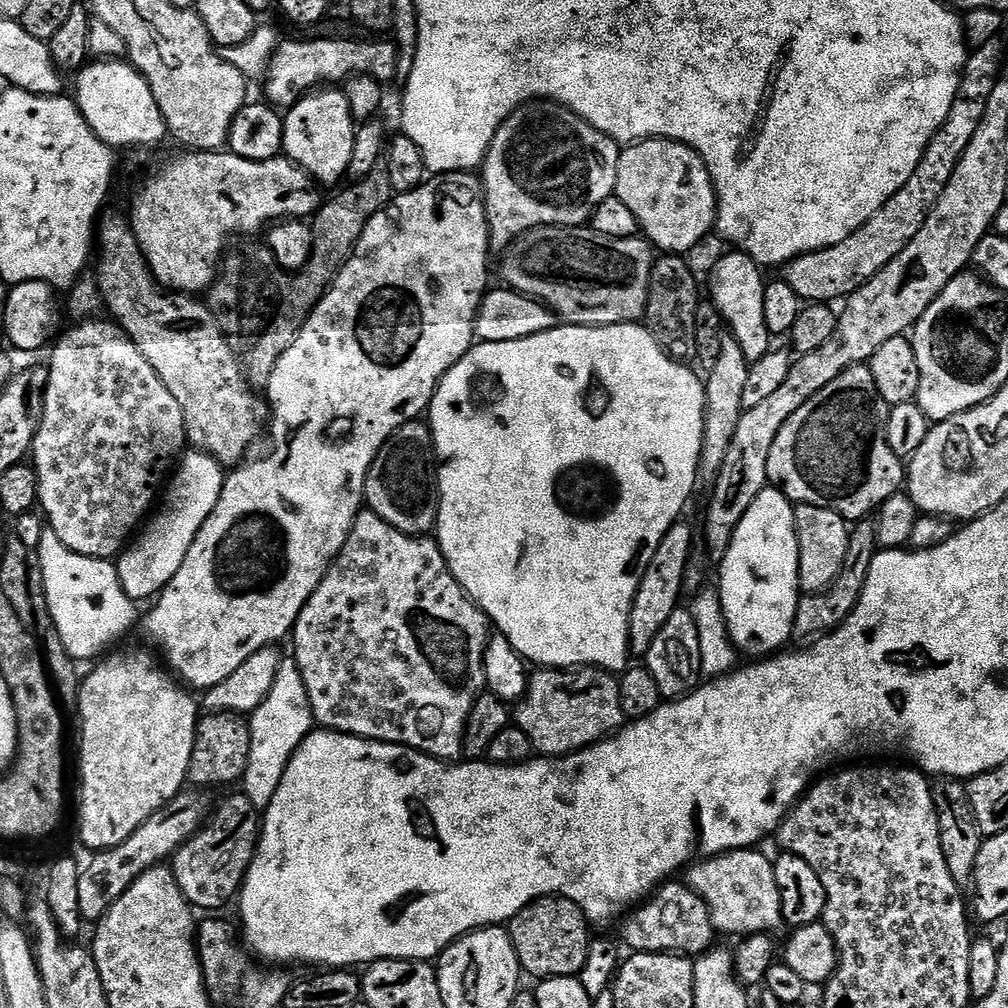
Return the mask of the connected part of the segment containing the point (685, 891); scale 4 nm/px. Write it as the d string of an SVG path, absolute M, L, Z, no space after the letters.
M676 882L665 883L655 895L623 917L619 925L619 939L625 949L632 948L628 950L633 953L667 952L695 958L713 947L715 940L712 939L717 939L718 933L710 922L710 910L706 902L702 902L702 898L698 898L698 894L694 894L694 890L687 883L672 883Z

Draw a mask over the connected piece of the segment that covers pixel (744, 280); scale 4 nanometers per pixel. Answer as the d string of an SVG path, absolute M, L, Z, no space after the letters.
M731 251L724 255L712 268L708 280L709 299L725 320L731 335L742 349L750 364L760 361L772 348L772 337L766 330L763 317L763 295L765 277L763 271L748 255Z

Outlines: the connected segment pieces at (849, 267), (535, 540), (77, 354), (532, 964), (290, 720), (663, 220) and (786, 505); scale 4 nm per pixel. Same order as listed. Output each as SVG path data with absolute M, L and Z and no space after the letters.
M997 38L986 42L986 46L973 48L967 53L964 61L964 73L960 75L958 94L950 106L950 114L946 114L946 122L934 134L934 138L926 146L914 174L910 179L870 222L866 222L850 238L838 242L838 246L823 248L821 252L813 252L785 267L782 278L798 294L801 301L814 304L828 304L832 300L843 301L852 296L874 274L878 274L910 242L914 242L918 230L922 230L926 218L930 218L930 210L934 210L934 202L942 198L942 190L946 190L946 182L954 175L954 166L966 154L966 146L970 146L970 138L978 131L982 122L982 114L986 114L986 101L990 99L990 93L994 91L996 81L1000 79L1000 73L1005 67L1003 39Z
M561 323L548 332L514 342L477 343L440 379L430 405L440 505L434 536L454 578L482 609L495 631L506 637L525 661L536 663L540 668L561 670L595 666L613 674L629 667L628 615L634 606L640 579L646 566L650 566L650 558L654 558L654 550L658 550L658 542L662 542L666 530L683 517L680 515L698 485L704 445L704 380L688 368L691 367L687 363L667 356L643 323L614 326Z
M89 318L73 323L73 328L56 345L54 345L55 343L51 345L51 348L53 347L52 361L47 361L46 364L48 385L44 388L44 413L40 429L32 443L30 460L38 474L38 494L40 495L38 504L42 509L42 516L47 527L52 528L54 534L58 534L61 542L74 554L82 554L86 558L95 560L115 561L129 541L137 535L138 529L145 523L149 513L153 511L158 500L156 488L165 487L170 473L175 469L185 451L186 437L182 406L178 406L174 394L170 394L170 390L166 390L166 386L162 386L162 378L158 378L158 374L154 374L154 366L150 366L150 362L146 362L146 358L142 358L142 350L138 350L138 346L134 346L132 339L121 330L119 324L108 318L100 319Z
M543 896L541 900L526 905L517 916L507 921L506 927L521 969L527 975L529 972L536 976L537 981L555 976L579 977L582 966L586 966L590 921L573 900L567 900L564 896Z
M281 659L270 694L266 694L262 706L255 708L248 720L250 758L244 771L242 792L250 798L250 802L254 802L256 808L263 810L270 806L270 798L278 794L278 786L282 782L282 774L286 774L290 758L313 728L312 707L306 694L306 682L302 682L302 670L295 659Z
M640 140L636 144L627 145L621 151L620 161L618 162L618 178L616 179L615 196L622 202L622 206L626 206L626 210L630 210L630 214L634 214L639 231L642 233L643 239L647 240L653 249L659 250L664 254L688 254L695 244L700 244L708 235L713 235L716 226L716 191L712 185L710 174L706 170L706 162L702 162L702 158L690 146L686 146L677 140Z
M764 488L750 502L750 510L742 514L742 522L738 522L738 530L734 530L734 538L718 564L718 591L728 633L737 653L752 656L748 658L779 653L787 645L784 643L793 639L794 614L802 595L795 513L792 501L777 488Z

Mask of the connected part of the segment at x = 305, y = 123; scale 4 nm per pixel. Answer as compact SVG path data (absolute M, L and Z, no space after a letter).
M324 86L313 90L284 116L284 150L283 155L311 176L317 184L339 185L340 179L348 176L350 157L354 154L354 138L358 121L350 114L350 102L339 87Z

